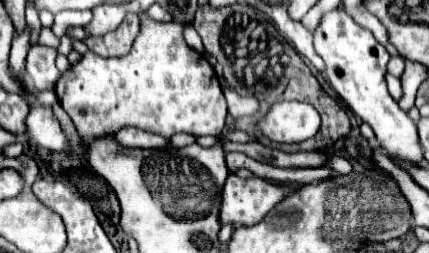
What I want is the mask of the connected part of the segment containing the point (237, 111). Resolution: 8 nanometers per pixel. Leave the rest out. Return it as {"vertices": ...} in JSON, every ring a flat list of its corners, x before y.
{"vertices":[[227,91,224,96,227,99,227,105,229,105,229,113,233,117,255,115,259,109,257,99,253,99,253,97,239,97,239,93,233,93,233,91]]}

